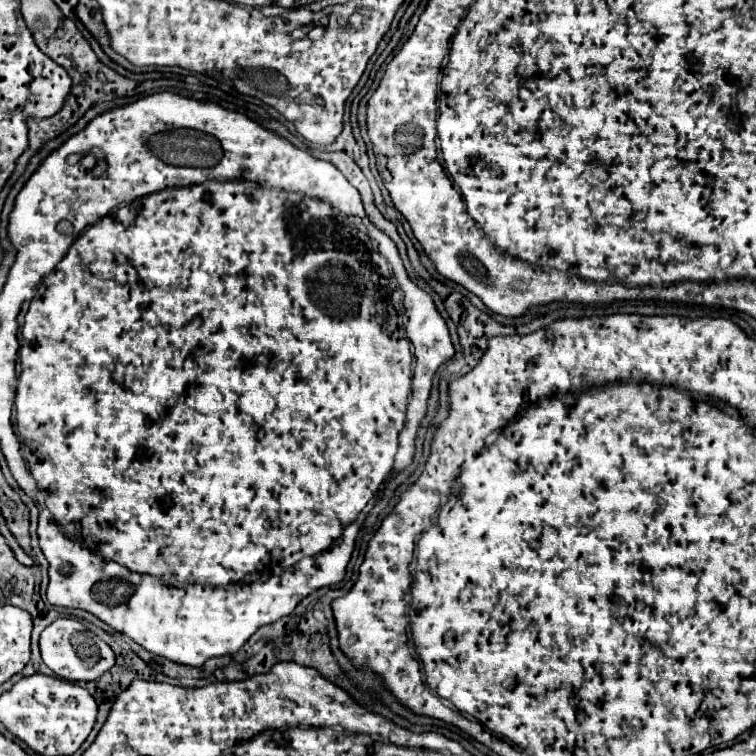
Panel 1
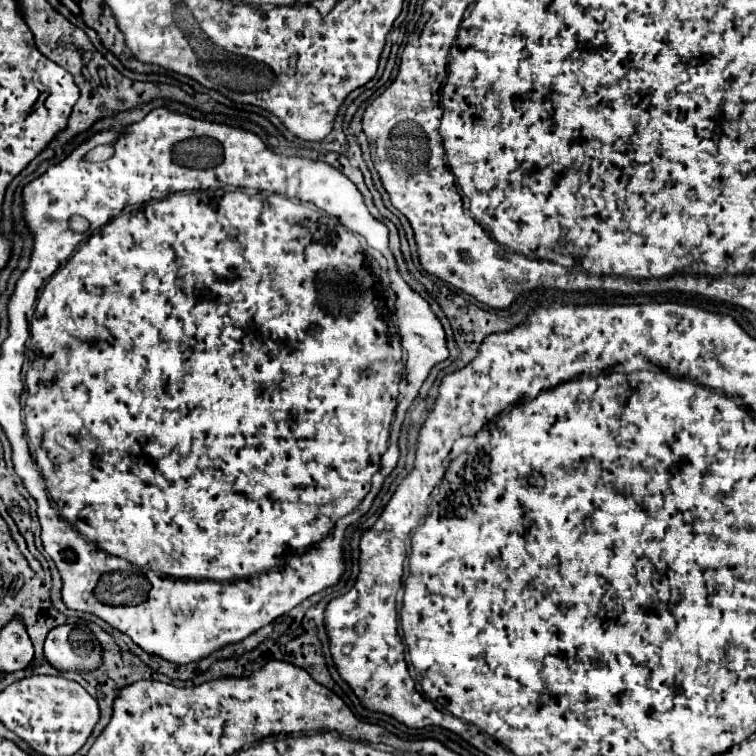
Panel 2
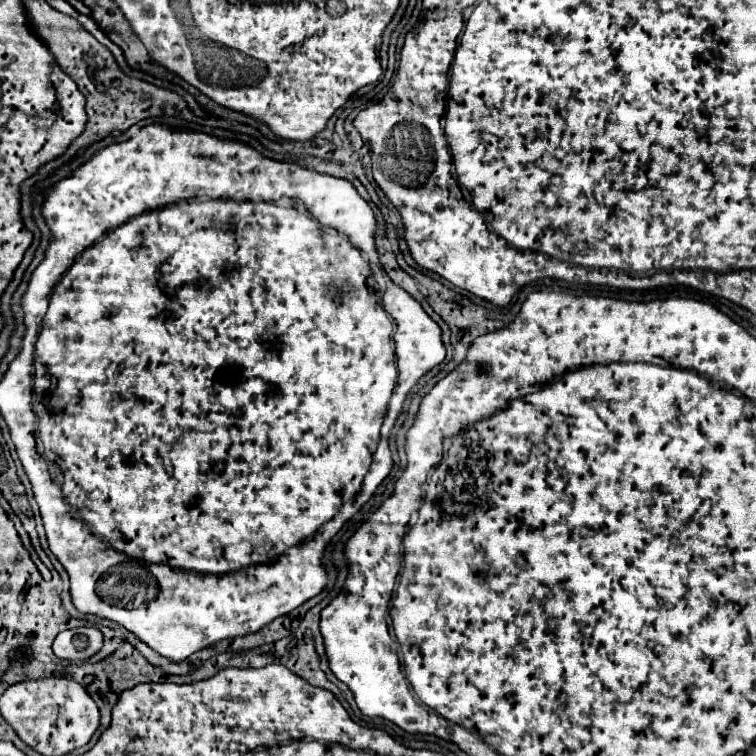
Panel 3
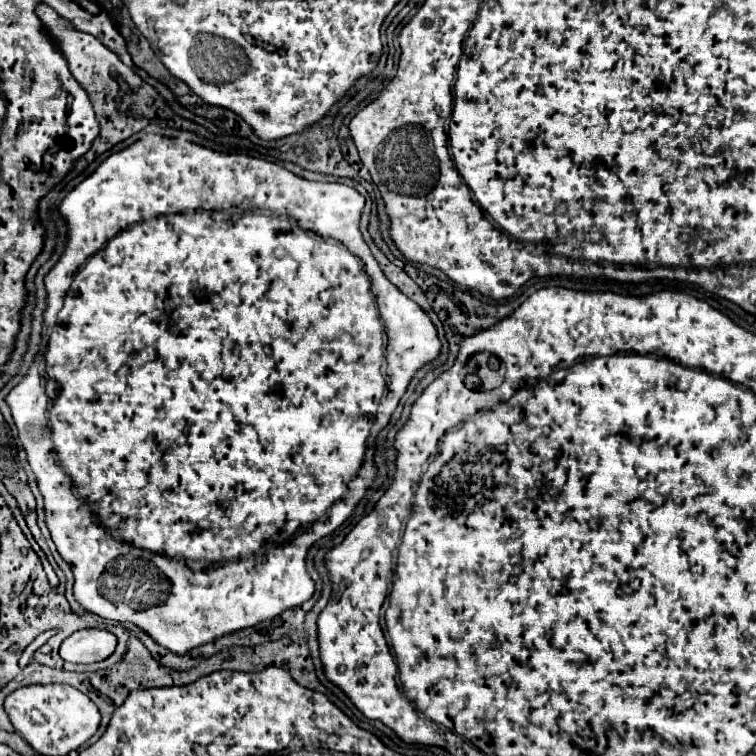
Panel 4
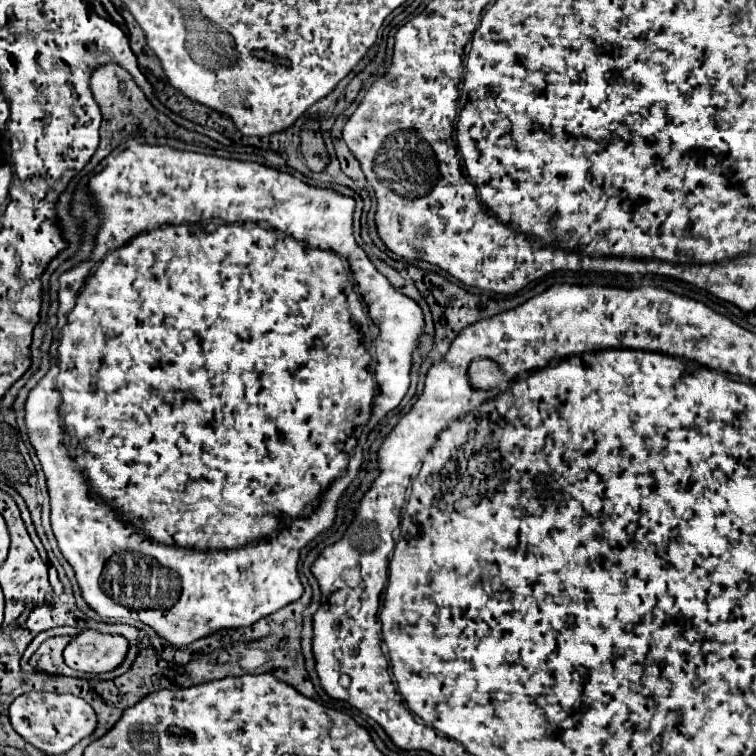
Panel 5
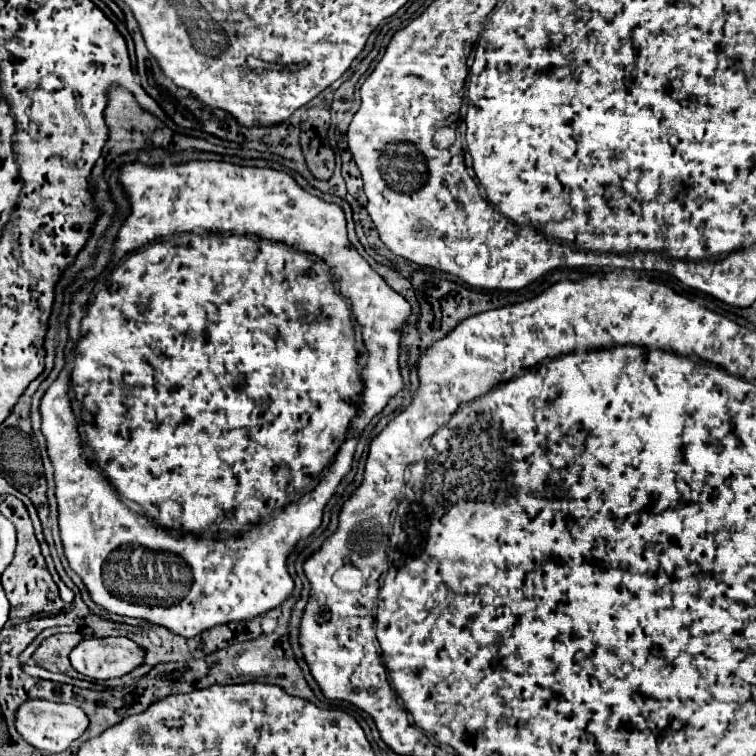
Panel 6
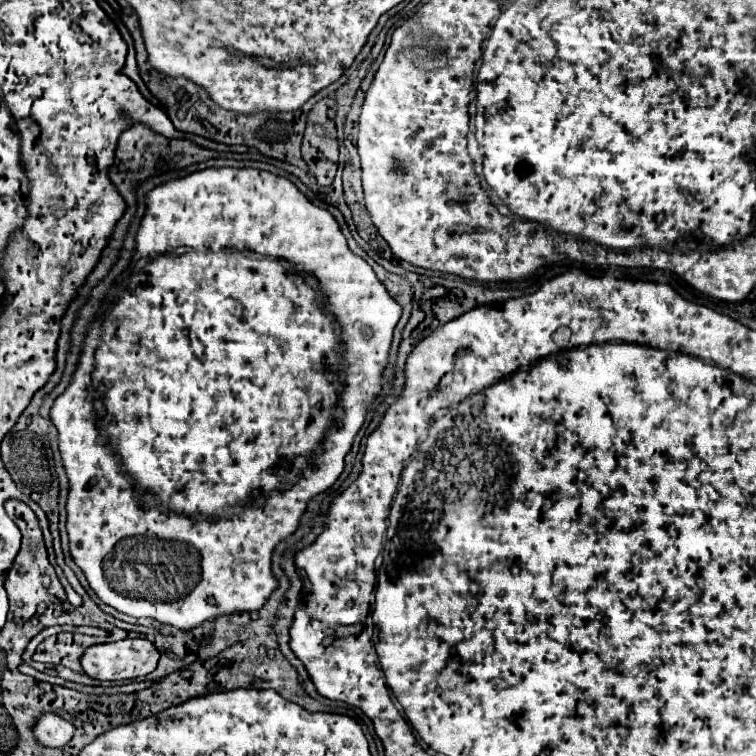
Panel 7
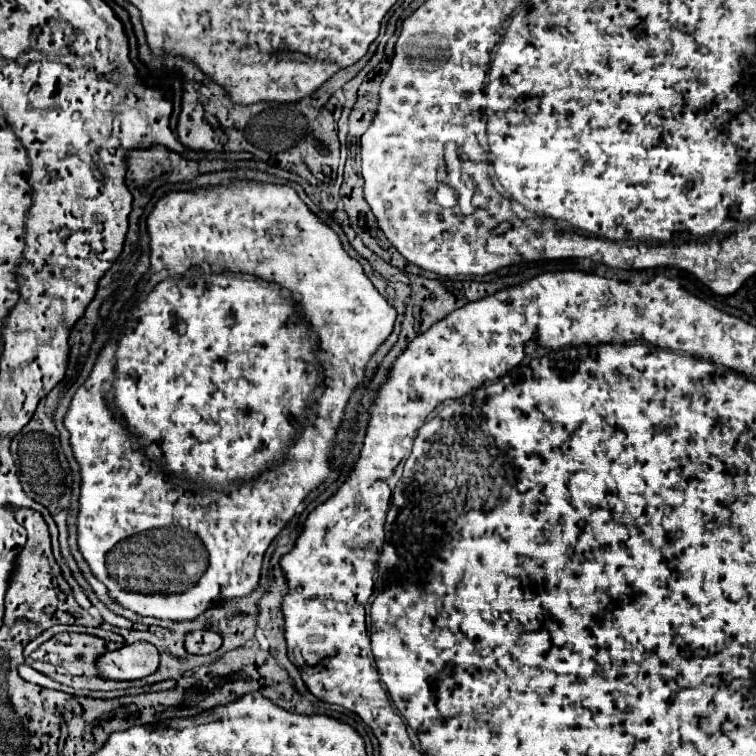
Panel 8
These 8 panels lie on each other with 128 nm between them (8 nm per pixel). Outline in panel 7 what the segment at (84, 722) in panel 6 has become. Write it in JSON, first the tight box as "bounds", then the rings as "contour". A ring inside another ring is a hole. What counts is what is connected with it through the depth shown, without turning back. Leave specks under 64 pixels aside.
{"bounds":[34,714,74,748],"contour":[[[42,714],[34,726],[34,736],[44,746],[60,748],[68,744],[74,734],[74,724],[70,720],[62,720],[56,714]]]}

